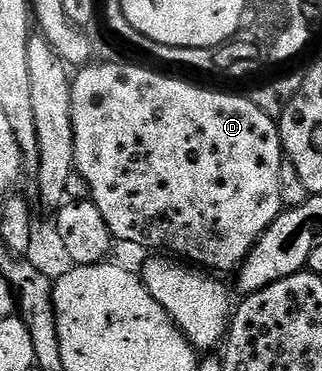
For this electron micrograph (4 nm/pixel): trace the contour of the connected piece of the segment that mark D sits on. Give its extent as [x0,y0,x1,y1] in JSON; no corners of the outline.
[71,62,286,273]

